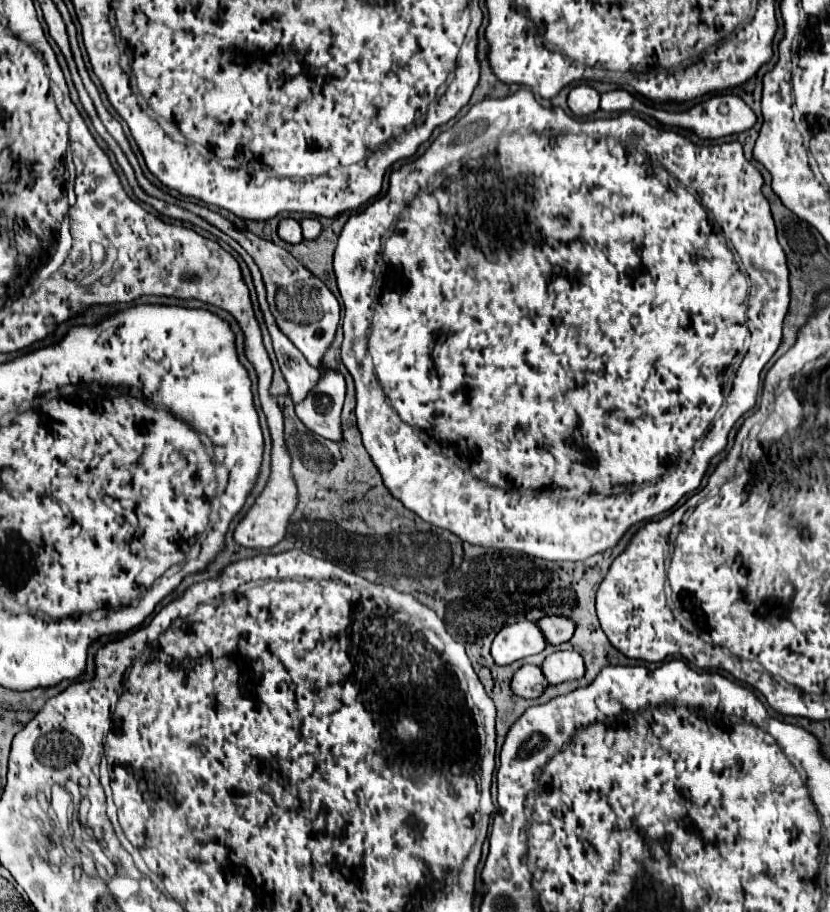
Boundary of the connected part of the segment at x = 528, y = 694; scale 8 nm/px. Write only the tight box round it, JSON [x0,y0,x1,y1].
[510,665,548,699]

